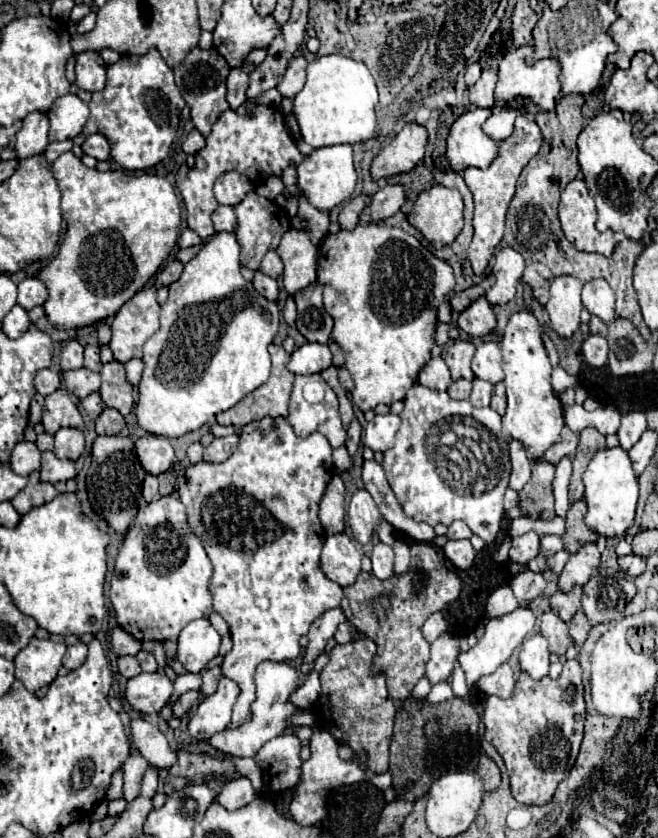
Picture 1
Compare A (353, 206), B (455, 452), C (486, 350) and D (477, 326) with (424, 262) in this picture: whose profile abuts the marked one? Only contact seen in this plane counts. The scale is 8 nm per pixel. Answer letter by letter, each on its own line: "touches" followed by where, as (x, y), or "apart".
A: touches (348, 229)
B: touches (409, 390)
C: apart
D: apart

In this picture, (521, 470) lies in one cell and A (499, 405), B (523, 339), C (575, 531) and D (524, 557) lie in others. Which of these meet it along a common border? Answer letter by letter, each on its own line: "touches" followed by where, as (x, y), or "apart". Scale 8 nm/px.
A: apart
B: touches (524, 449)
C: apart
D: apart

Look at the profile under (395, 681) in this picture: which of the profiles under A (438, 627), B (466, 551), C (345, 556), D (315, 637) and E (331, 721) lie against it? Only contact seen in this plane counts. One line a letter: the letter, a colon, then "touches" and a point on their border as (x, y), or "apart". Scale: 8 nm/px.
A: touches (423, 624)
B: touches (445, 558)
C: touches (354, 581)
D: touches (343, 612)
E: touches (379, 674)

